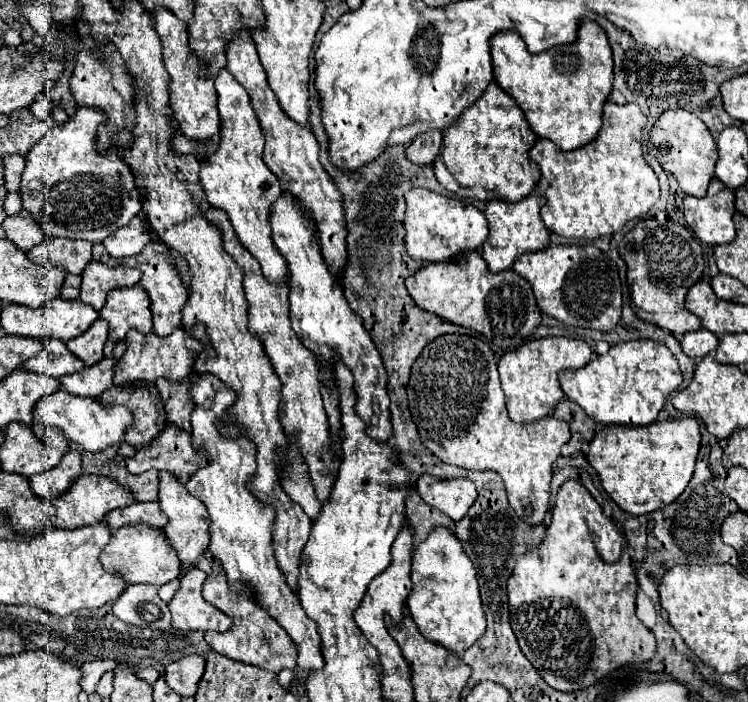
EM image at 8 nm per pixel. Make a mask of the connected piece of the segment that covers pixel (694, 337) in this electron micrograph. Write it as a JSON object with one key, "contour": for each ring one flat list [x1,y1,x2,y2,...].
{"contour":[[700,328,698,332,688,332,682,338,682,350,686,356,690,358,702,358,710,352,716,350,718,346,718,338,714,336,714,332,706,332,706,328]]}

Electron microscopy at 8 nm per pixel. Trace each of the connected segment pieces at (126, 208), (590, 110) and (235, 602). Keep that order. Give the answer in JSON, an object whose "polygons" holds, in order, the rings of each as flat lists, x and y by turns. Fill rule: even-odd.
{"polygons":[[[76,108,68,122,52,128,26,156,20,196,24,208,34,216,46,236,102,242,142,210,134,174,118,148,98,152,94,144,98,124,102,124,102,112,96,108]],[[582,20,578,26,578,40,574,40,574,44,560,44,558,48,550,48,542,54,532,54,516,32,498,32,490,38,490,54,496,84,516,100,526,122,538,136,552,140,564,152,580,148,598,136,602,126,602,106,612,88,612,52,600,24,594,20]],[[214,562,212,574,208,574,208,578,204,582,202,594,210,604,224,610,234,620,234,626,228,632,206,632,206,642,212,646,212,650,216,650,218,654,222,654,226,658,232,658,232,660,238,660,244,664,252,664,262,670,274,672,274,674,278,674,284,668,296,666,298,646,294,644,294,640,290,640,290,636,286,636,286,632,280,628,280,624,266,610,262,610,248,594,232,592,226,584,226,572,216,562]]]}

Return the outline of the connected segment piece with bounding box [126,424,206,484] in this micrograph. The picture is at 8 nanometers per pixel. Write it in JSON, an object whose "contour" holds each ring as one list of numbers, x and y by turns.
{"contour":[[166,424,164,430,154,438,154,444,136,450,136,454,128,458,126,464,130,474,142,474,150,468,170,470,186,484,190,474,206,466,206,452,202,452,202,448,194,448,192,436,188,432]]}

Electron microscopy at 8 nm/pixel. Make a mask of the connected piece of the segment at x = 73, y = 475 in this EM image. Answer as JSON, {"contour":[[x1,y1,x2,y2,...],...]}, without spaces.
{"contour":[[66,452,56,468,30,476,30,486,44,500,54,500,66,492,66,488,70,488,74,480,80,478,80,474,80,452]]}

